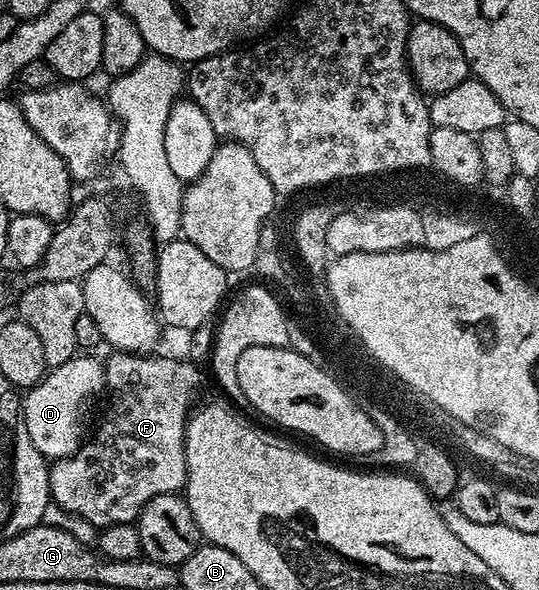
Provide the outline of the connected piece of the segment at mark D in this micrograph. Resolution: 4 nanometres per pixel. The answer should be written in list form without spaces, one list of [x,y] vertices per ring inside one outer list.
[[[78,354],[63,362],[58,368],[49,368],[45,377],[24,393],[21,412],[25,416],[27,434],[35,442],[35,450],[46,461],[62,460],[81,449],[86,439],[85,419],[89,407],[105,388],[105,366],[93,354]]]

